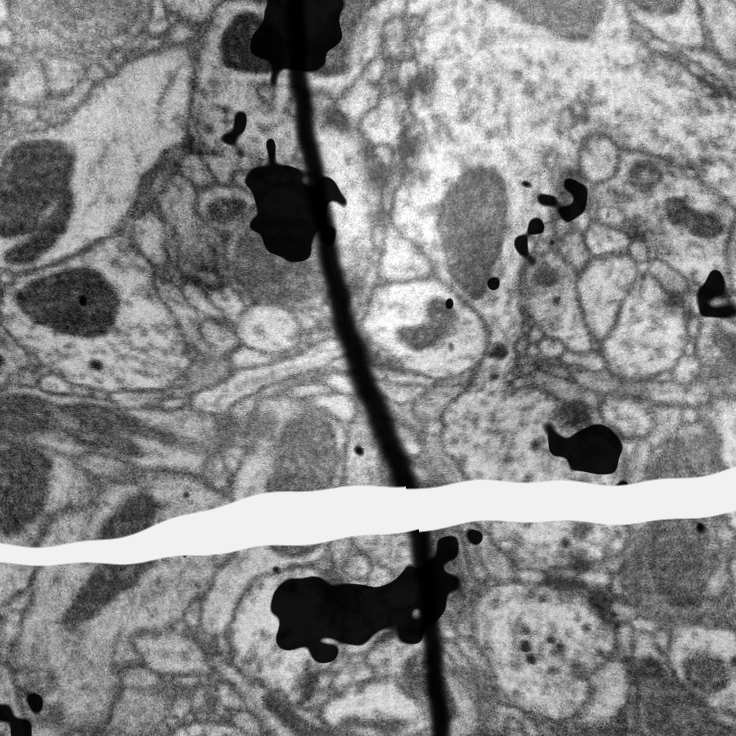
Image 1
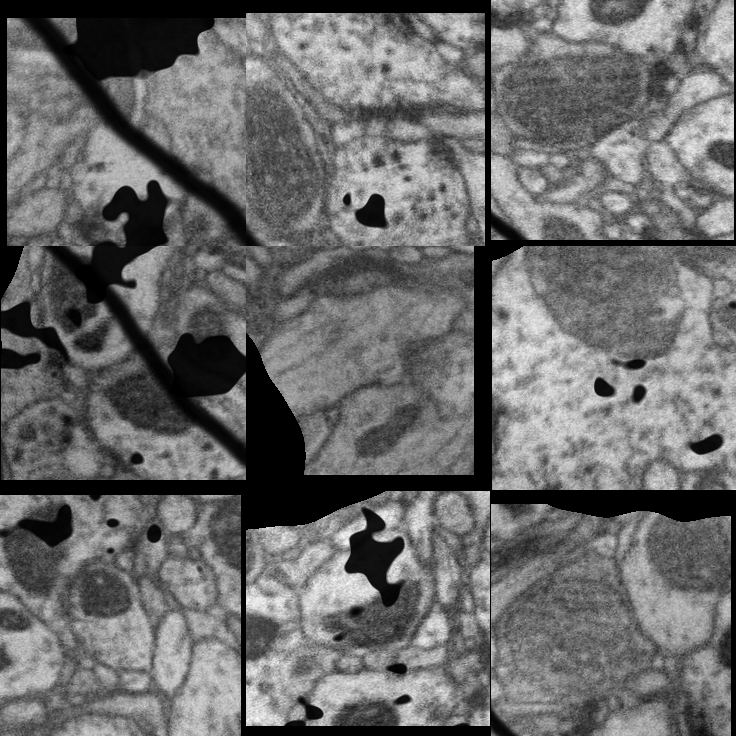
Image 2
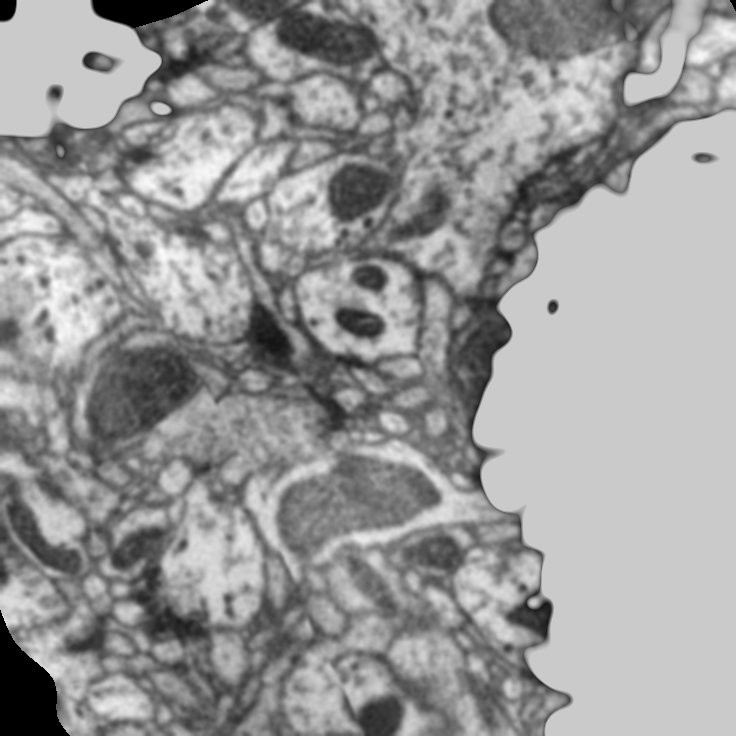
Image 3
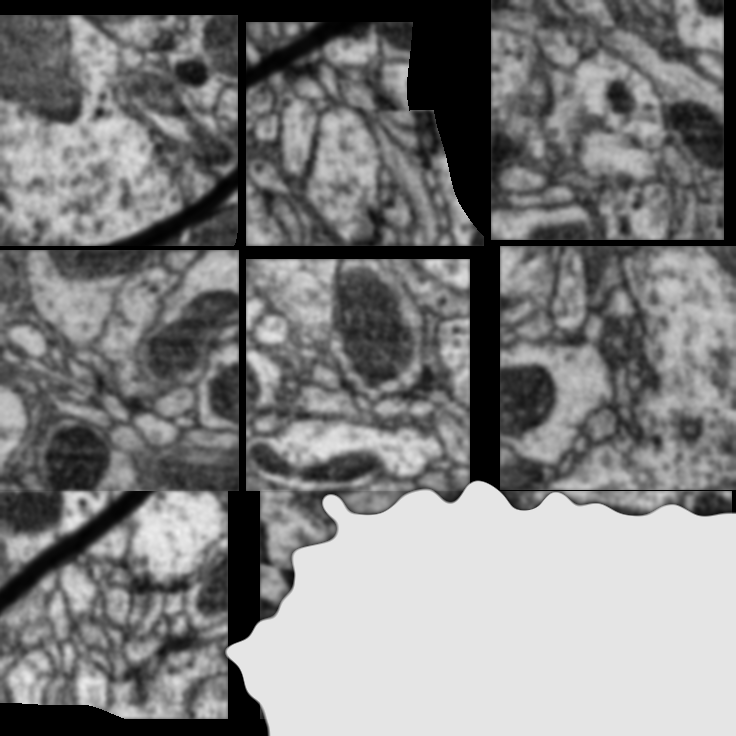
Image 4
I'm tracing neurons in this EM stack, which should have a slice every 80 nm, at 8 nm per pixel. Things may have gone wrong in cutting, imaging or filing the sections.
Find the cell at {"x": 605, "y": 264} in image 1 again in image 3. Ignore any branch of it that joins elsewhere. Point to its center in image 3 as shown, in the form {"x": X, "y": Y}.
{"x": 255, "y": 171}

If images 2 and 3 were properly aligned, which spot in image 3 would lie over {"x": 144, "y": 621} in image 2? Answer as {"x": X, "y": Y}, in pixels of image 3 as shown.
{"x": 310, "y": 170}

